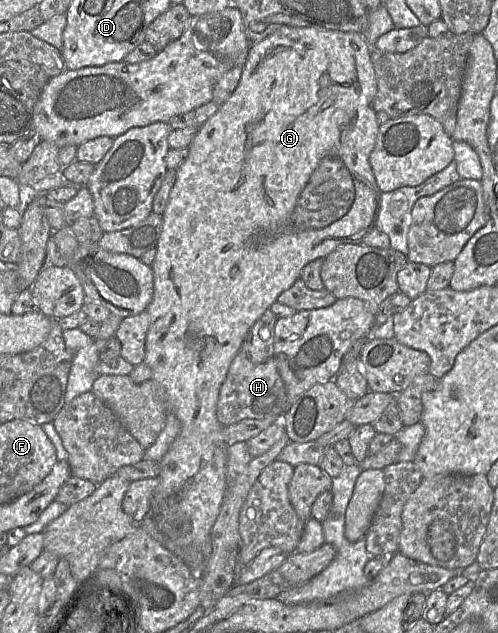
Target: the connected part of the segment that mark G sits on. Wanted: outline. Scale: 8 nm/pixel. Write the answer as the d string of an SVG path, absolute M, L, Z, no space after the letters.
M281 26L260 41L251 43L236 89L198 130L189 145L189 156L177 168L176 181L171 189L163 216L163 225L157 254L151 265L154 273L153 299L147 307L150 324L146 336L144 362L153 372L152 379L163 391L167 414L173 412L181 422L181 430L160 461L159 485L151 498L150 516L165 535L163 547L179 557L191 571L208 564L212 554L211 531L220 513L228 488L228 447L223 435L224 426L216 415L220 388L228 369L240 351L242 343L254 323L270 309L279 295L300 278L303 267L322 258L345 243L362 243L371 228L376 227L381 191L370 165L379 124L372 101L377 93L375 71L371 62L371 46L358 32L341 32L315 27Z

